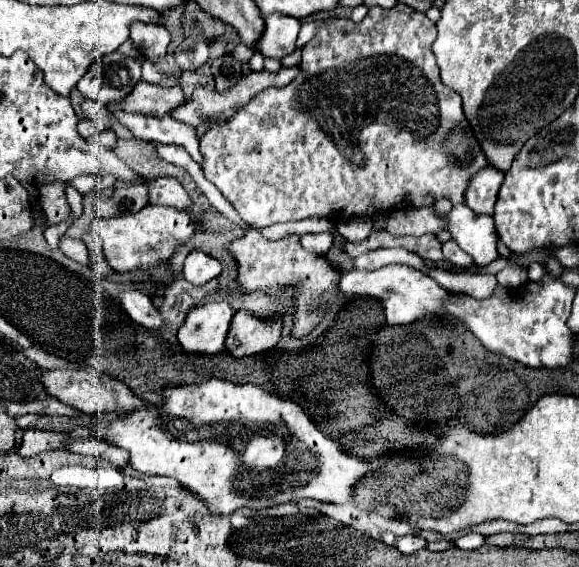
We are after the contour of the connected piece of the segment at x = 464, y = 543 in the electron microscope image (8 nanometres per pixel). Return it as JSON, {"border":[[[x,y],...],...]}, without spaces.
{"border":[[[469,533],[469,535],[465,535],[465,537],[455,539],[455,543],[457,543],[459,549],[471,551],[471,549],[479,549],[479,545],[485,543],[485,537],[483,537],[483,535],[477,535],[477,533]]]}

